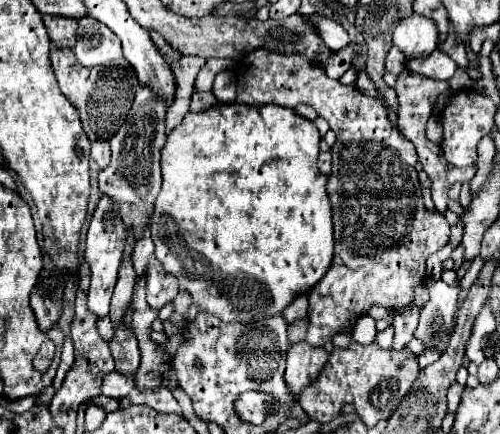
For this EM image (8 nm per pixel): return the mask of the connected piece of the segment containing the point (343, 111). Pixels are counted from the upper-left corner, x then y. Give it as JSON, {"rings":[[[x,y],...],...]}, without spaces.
{"rings":[[[258,48],[258,58],[252,56],[248,58],[248,74],[244,74],[244,80],[240,82],[240,86],[236,86],[238,90],[238,96],[236,96],[236,102],[242,102],[242,104],[252,104],[252,106],[262,106],[262,104],[278,104],[278,106],[286,106],[286,108],[294,108],[296,104],[304,102],[304,104],[310,104],[316,108],[316,112],[330,124],[330,128],[336,132],[336,146],[332,146],[332,174],[328,178],[328,196],[330,196],[330,202],[332,202],[332,210],[334,210],[334,240],[336,240],[336,250],[334,250],[334,258],[332,258],[332,264],[328,268],[328,272],[322,276],[322,280],[308,292],[308,300],[310,300],[310,326],[308,326],[308,336],[306,336],[306,342],[310,342],[312,346],[324,346],[324,342],[328,340],[328,336],[348,324],[354,324],[358,316],[366,314],[368,308],[372,304],[378,304],[378,306],[384,306],[388,310],[402,310],[406,308],[408,304],[412,304],[414,300],[414,288],[424,284],[426,280],[426,258],[434,252],[438,252],[450,238],[450,224],[446,222],[444,216],[438,216],[436,212],[428,212],[424,208],[424,202],[422,202],[422,192],[420,192],[420,184],[418,184],[418,172],[414,170],[416,162],[418,162],[418,154],[416,154],[416,148],[410,140],[404,140],[404,136],[388,122],[386,118],[386,110],[382,108],[382,104],[376,100],[376,98],[370,98],[370,96],[364,96],[356,86],[344,86],[340,84],[338,80],[332,80],[326,76],[326,70],[316,64],[314,60],[308,60],[306,56],[300,56],[300,54],[276,54],[276,52],[268,52],[266,48]]]}

